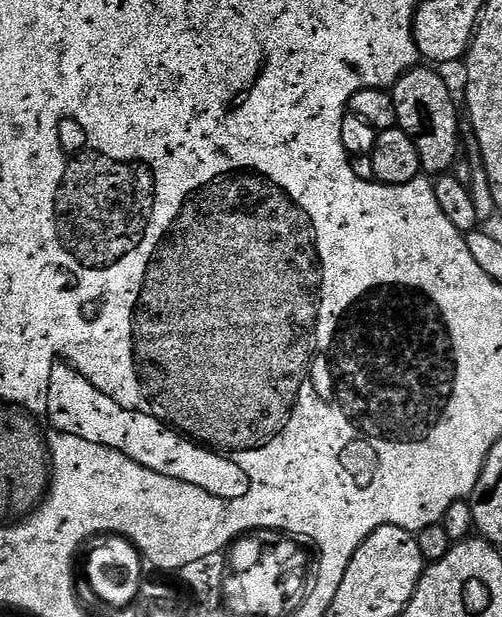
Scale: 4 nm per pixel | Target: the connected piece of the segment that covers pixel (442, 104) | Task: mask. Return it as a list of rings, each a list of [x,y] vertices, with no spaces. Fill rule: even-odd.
[[[434,68],[410,69],[404,77],[392,85],[391,94],[396,109],[398,128],[413,139],[417,147],[419,164],[422,172],[427,175],[443,175],[461,153],[461,124],[459,113],[455,110],[455,101],[451,98],[451,89],[447,81]]]

